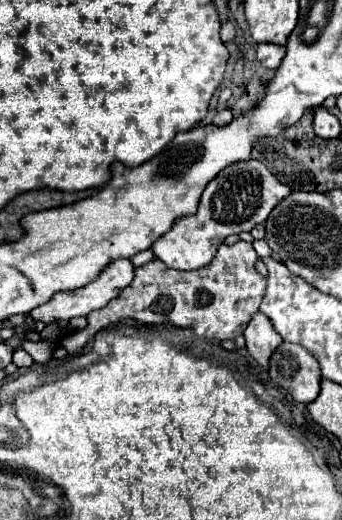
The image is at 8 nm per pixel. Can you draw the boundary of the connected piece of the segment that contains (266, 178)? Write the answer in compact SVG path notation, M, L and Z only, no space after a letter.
M234 162L208 182L202 192L198 212L190 218L180 218L172 226L172 230L168 230L162 238L158 238L158 242L154 242L152 250L156 258L166 262L166 266L170 268L198 270L214 258L218 246L224 242L226 236L250 232L256 224L264 222L274 206L290 192L292 190L286 184L278 182L278 178L274 178L274 174L262 162Z

